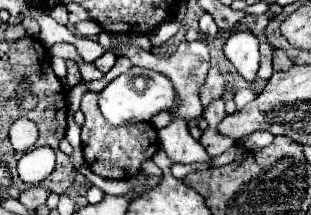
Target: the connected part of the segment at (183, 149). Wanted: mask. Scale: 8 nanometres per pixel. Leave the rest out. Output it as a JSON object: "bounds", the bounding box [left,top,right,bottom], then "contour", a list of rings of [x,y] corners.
{"bounds":[159,119,237,167],"contour":[[[177,119],[171,125],[161,129],[159,141],[161,141],[161,147],[165,149],[167,157],[173,163],[185,163],[185,165],[187,163],[210,163],[212,166],[219,167],[233,162],[237,153],[237,147],[233,147],[231,151],[220,156],[209,157],[205,153],[205,147],[189,135],[189,127],[181,119]]]}

